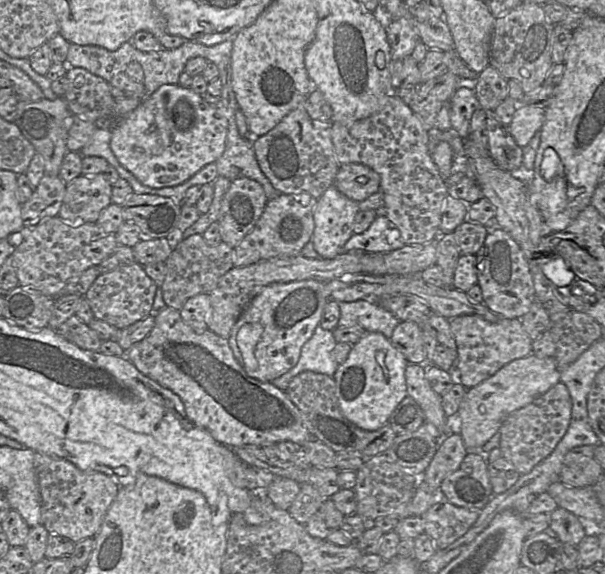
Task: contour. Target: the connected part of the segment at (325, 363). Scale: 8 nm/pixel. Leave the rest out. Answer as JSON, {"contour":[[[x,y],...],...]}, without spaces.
{"contour":[[[318,325],[310,339],[302,346],[295,367],[272,380],[271,383],[276,388],[285,391],[291,379],[304,371],[333,376],[339,366],[333,358],[333,350],[336,344],[333,332]]]}

